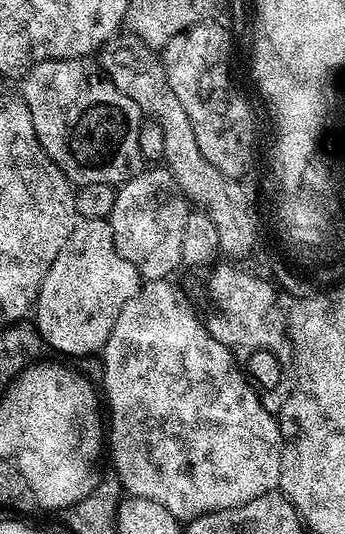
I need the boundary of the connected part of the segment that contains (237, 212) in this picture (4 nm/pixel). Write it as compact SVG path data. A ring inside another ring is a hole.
M116 39L102 49L102 71L113 82L113 86L117 86L121 94L125 94L125 98L133 98L133 102L146 119L161 126L165 142L162 163L175 179L175 185L179 187L180 192L217 228L220 253L234 261L249 248L257 248L257 222L247 213L246 203L238 204L235 201L235 196L231 193L232 185L227 177L209 166L209 162L205 162L205 156L201 154L197 140L193 138L193 126L189 126L189 118L185 115L181 102L177 102L177 94L173 94L171 84L167 80L167 71L163 68L163 61L157 55L156 49L140 43L137 39L126 39Z

